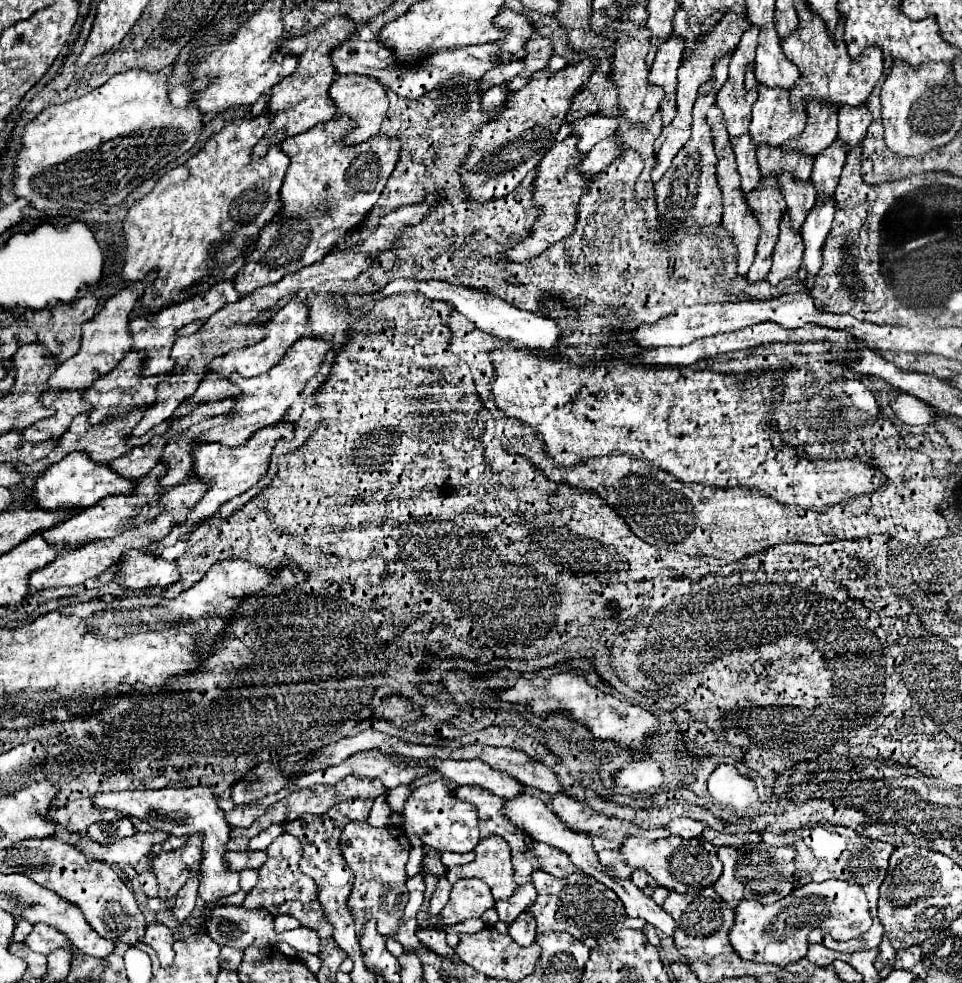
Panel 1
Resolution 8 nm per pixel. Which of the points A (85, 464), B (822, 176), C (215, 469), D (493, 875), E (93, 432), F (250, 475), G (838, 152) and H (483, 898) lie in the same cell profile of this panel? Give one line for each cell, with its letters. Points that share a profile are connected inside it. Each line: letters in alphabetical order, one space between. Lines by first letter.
A
B G
C F
D
E
H

